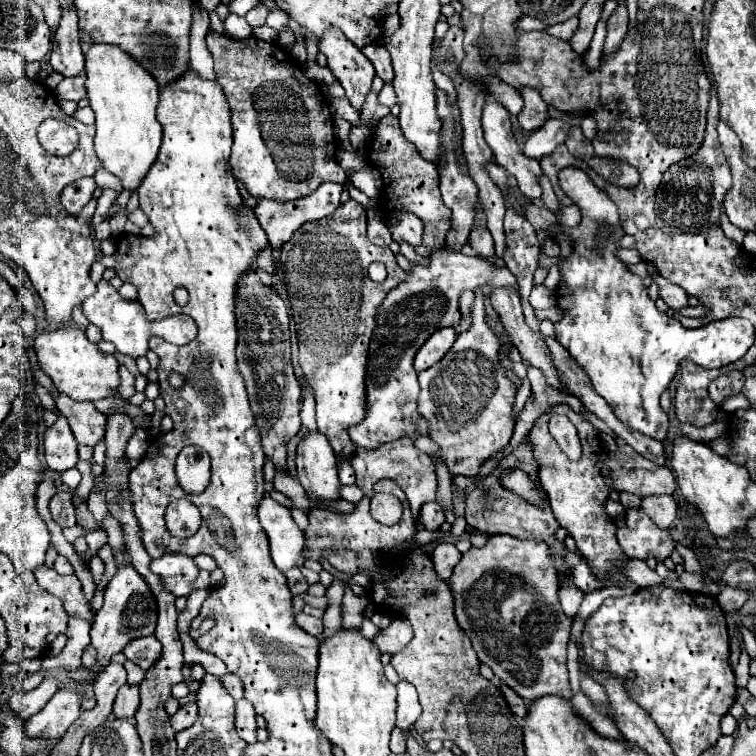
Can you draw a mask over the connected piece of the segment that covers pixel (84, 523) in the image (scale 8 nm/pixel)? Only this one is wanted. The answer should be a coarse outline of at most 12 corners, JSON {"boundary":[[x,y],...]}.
{"boundary":[[87,499],[75,505],[77,525],[89,531],[99,529],[99,523],[87,509]]}

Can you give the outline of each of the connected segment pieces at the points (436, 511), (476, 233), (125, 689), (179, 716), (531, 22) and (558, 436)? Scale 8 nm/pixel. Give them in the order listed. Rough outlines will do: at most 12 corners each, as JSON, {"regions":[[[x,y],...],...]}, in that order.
{"regions":[[[433,501],[425,503],[419,521],[427,531],[437,531],[443,521],[443,509]],[[473,229],[471,245],[483,259],[495,255],[487,229]],[[123,685],[113,713],[131,719],[139,709],[139,687]],[[189,703],[169,719],[171,727],[183,731],[198,717],[198,707]],[[521,17],[517,27],[521,31],[543,31],[547,29],[545,23]],[[551,419],[549,431],[569,459],[581,457],[579,435],[569,419]]]}

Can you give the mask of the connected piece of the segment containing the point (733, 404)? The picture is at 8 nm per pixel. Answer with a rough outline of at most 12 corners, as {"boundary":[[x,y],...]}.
{"boundary":[[735,395],[723,403],[727,413],[749,409],[745,395]]}

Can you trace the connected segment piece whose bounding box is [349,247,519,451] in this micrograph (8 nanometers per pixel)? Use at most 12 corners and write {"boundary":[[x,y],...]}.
{"boundary":[[441,247],[377,309],[361,449],[427,435],[419,347],[459,321],[461,289],[513,287]]}

